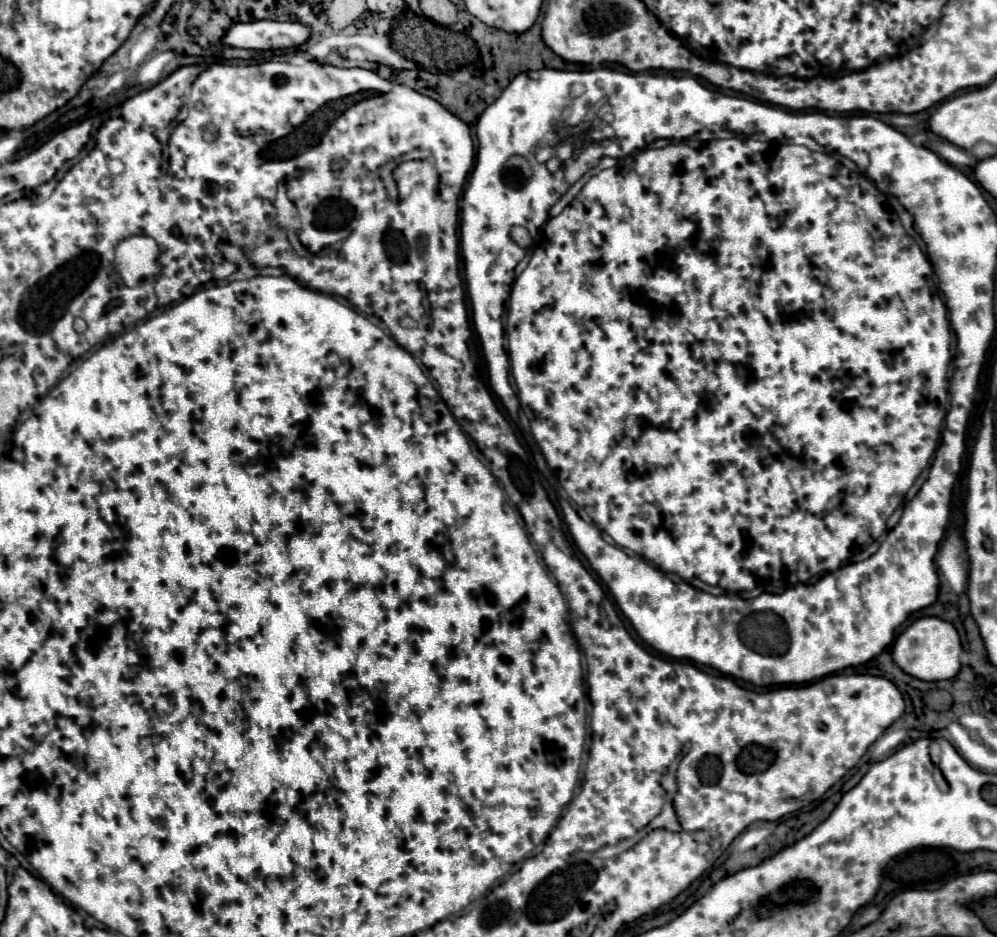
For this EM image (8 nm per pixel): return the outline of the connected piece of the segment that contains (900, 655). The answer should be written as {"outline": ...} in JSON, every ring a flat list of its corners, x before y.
{"outline":[[924,616,916,619,904,633,900,633,892,649,892,659,902,671,912,677,918,677,922,681,942,681,956,677,960,671,960,653,962,643,954,625,938,617]]}

